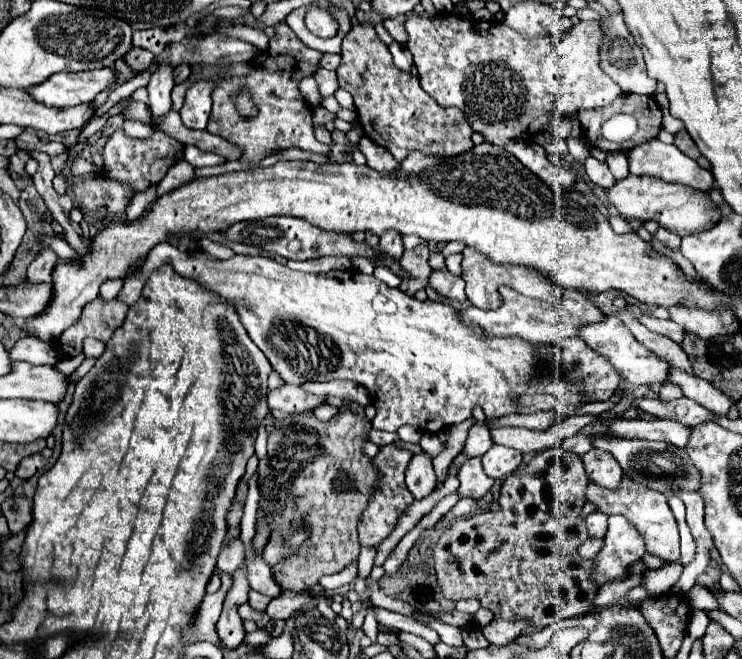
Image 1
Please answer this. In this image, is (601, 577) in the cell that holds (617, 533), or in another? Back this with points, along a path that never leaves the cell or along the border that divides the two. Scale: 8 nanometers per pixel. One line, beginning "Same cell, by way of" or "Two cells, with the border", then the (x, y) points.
Same cell, by way of (603, 575)

